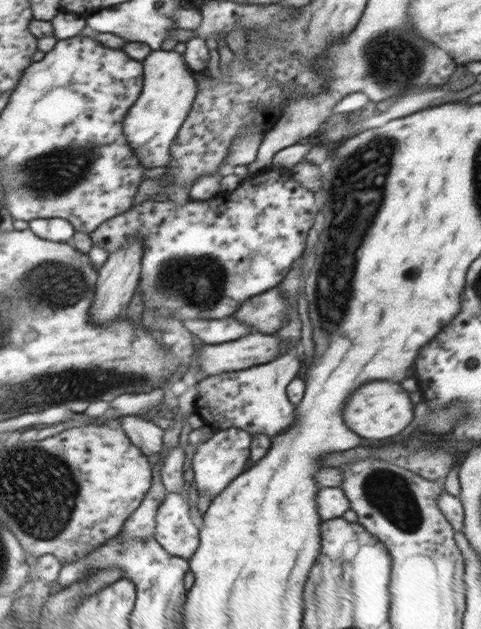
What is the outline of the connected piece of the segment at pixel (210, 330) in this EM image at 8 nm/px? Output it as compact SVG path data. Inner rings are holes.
M233 316L222 320L186 320L184 326L202 342L210 345L238 340L252 332L245 322L240 322Z

